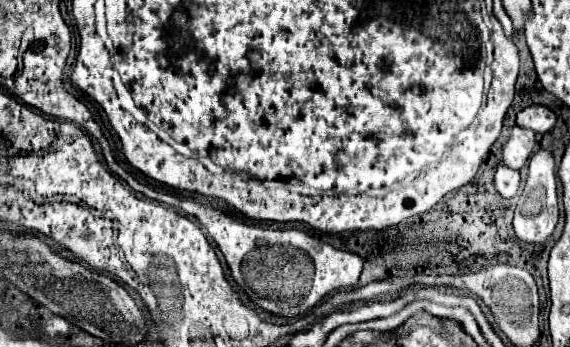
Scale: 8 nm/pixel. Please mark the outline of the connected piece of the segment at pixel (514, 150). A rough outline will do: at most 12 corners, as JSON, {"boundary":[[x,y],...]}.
{"boundary":[[514,125],[502,161],[520,169],[536,149],[536,133]]}

